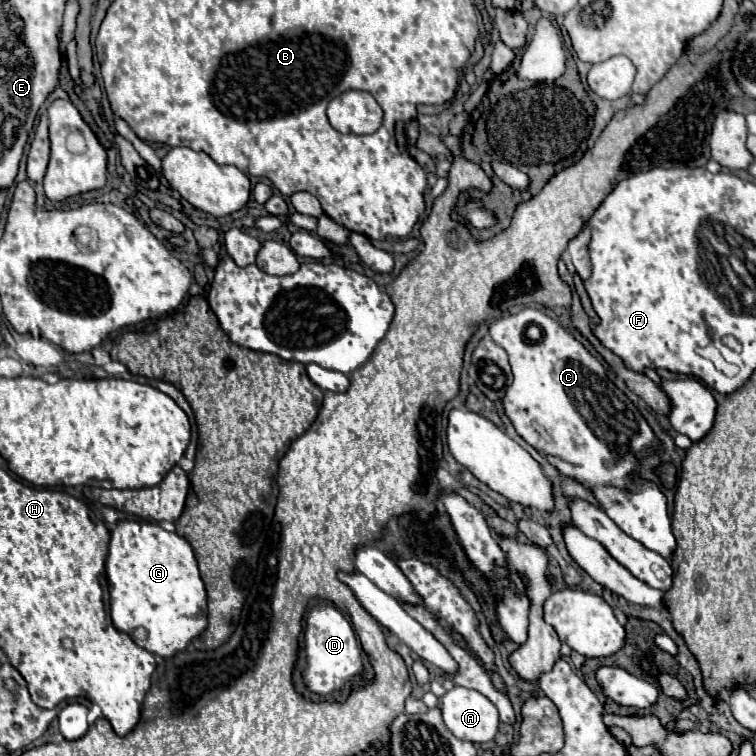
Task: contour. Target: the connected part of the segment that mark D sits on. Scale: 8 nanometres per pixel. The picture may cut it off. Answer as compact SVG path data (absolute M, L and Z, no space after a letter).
M318 605L310 611L304 643L308 655L304 679L310 691L328 697L334 691L340 691L348 679L354 679L362 673L362 649L356 639L356 633L348 617L342 615L334 605Z

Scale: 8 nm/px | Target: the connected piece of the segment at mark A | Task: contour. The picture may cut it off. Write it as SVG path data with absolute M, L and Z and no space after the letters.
M464 687L446 691L440 699L442 719L450 733L472 743L488 743L498 731L498 711L480 693Z

